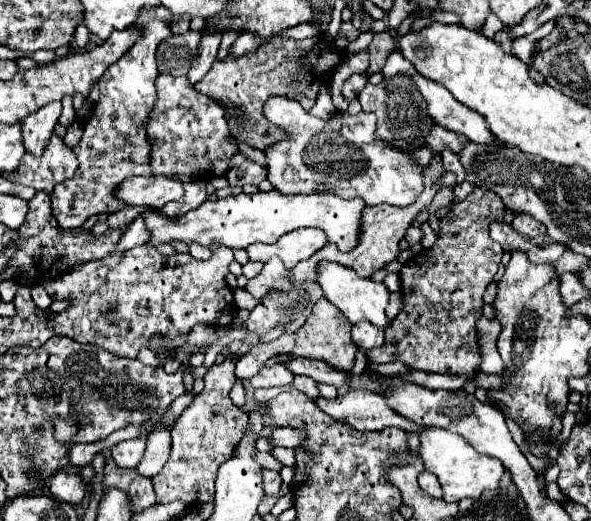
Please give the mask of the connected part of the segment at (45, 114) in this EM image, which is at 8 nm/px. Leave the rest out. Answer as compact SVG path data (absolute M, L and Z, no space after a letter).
M50 103L50 105L40 107L36 113L30 113L28 117L24 117L20 121L22 143L24 143L26 153L30 153L34 157L42 155L42 151L46 147L46 141L50 141L54 125L58 123L60 111L62 111L60 103Z

